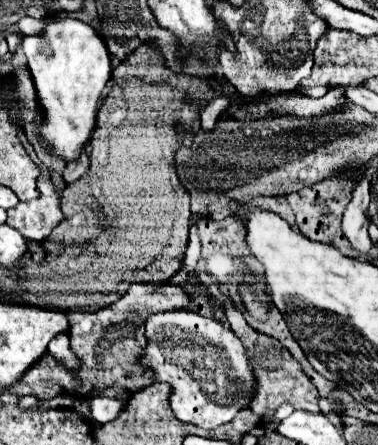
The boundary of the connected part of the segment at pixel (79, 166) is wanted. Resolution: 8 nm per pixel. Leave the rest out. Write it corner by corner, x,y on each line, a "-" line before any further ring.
82,153
82,155
80,155
80,159
76,159
76,161
68,161
68,163
66,163
66,167
64,167
66,183
72,183
72,181
80,179
80,177
88,171
88,167
90,167
90,159
88,159
88,155
86,155
86,153

